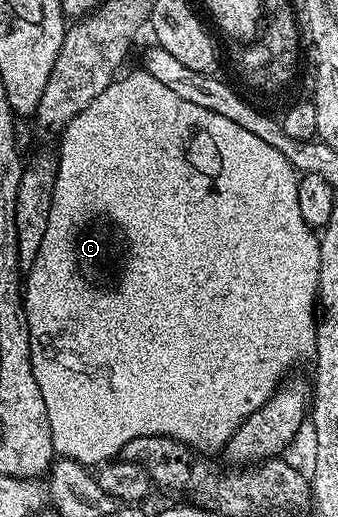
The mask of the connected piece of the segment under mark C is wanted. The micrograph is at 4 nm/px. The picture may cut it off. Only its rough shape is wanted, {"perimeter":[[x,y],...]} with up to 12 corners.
{"perimeter":[[143,68],[23,282],[54,455],[220,451],[317,348],[271,144]]}

